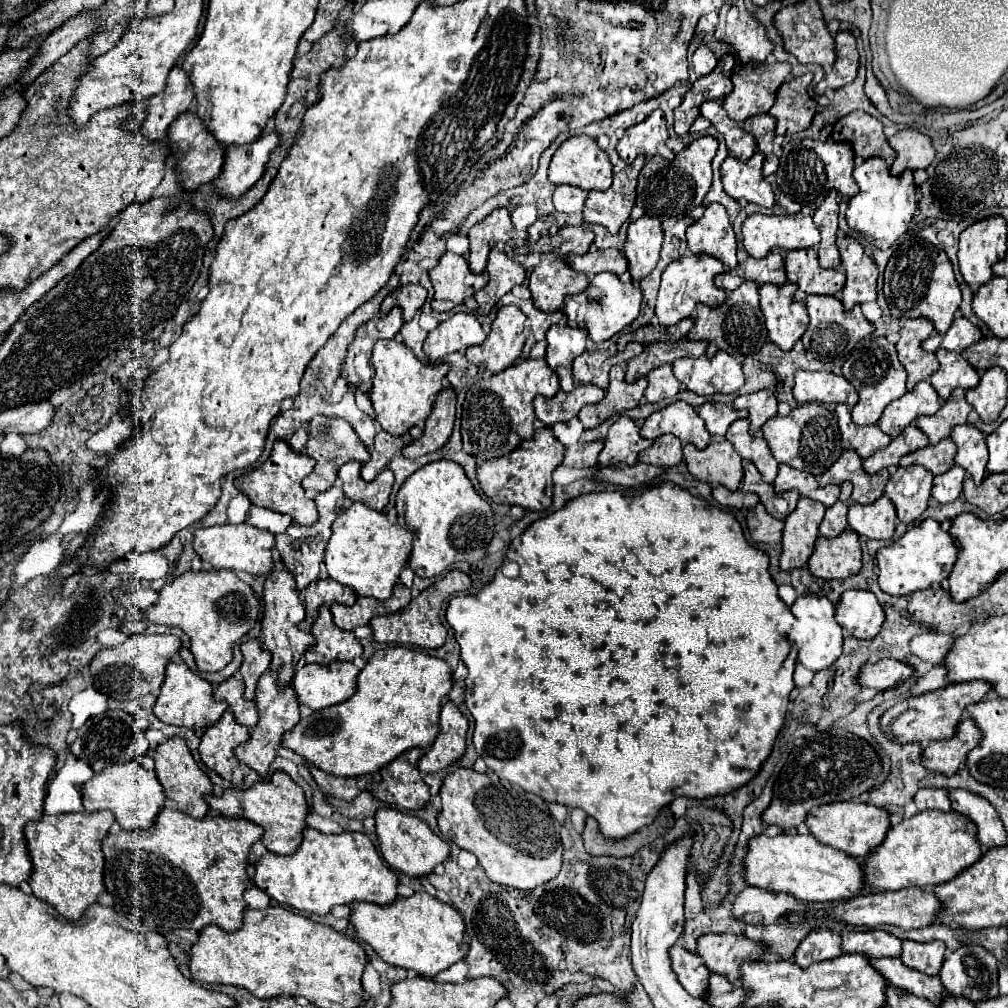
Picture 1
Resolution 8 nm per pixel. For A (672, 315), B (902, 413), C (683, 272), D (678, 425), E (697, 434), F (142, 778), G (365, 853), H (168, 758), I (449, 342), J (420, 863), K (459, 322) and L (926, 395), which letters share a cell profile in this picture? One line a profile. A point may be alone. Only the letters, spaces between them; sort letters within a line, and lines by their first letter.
A C
B L
D E
F
G
H
I K
J

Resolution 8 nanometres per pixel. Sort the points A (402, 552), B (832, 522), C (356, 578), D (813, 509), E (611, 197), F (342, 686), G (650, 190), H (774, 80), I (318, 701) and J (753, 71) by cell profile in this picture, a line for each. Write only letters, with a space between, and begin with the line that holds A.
A C
B
D
E
F I
G
H J

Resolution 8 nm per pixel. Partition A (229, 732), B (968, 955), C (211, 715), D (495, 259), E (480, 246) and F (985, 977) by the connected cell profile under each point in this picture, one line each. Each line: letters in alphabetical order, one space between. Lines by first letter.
A
B F
C
D
E

